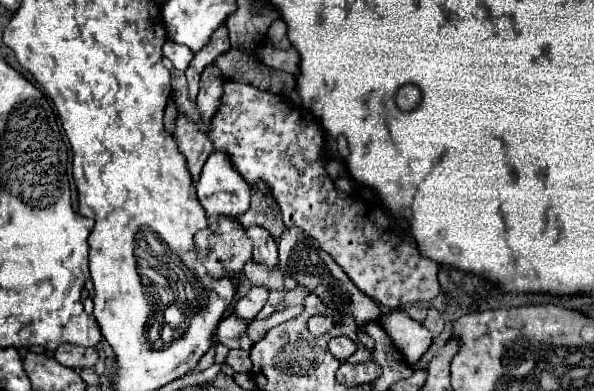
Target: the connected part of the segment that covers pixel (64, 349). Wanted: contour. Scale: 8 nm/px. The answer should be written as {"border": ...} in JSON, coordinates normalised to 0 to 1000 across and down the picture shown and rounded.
{"border":[[[109,880],[93,895],[93,921],[116,941],[140,941],[140,936],[153,941],[163,931],[167,905],[160,890],[136,890],[136,885]]]}

